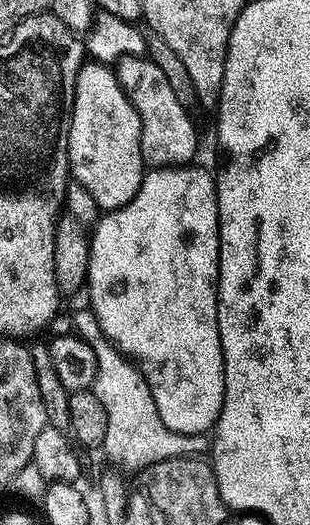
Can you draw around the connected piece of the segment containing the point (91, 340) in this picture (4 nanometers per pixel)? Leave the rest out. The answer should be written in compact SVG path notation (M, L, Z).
M88 306L73 311L75 335L88 342L96 354L97 376L92 391L100 399L108 415L108 429L105 434L103 453L121 471L139 472L158 461L185 455L203 455L210 448L207 435L184 435L173 431L164 424L154 398L154 392L147 384L146 377L133 361L129 361L104 334L93 311Z

